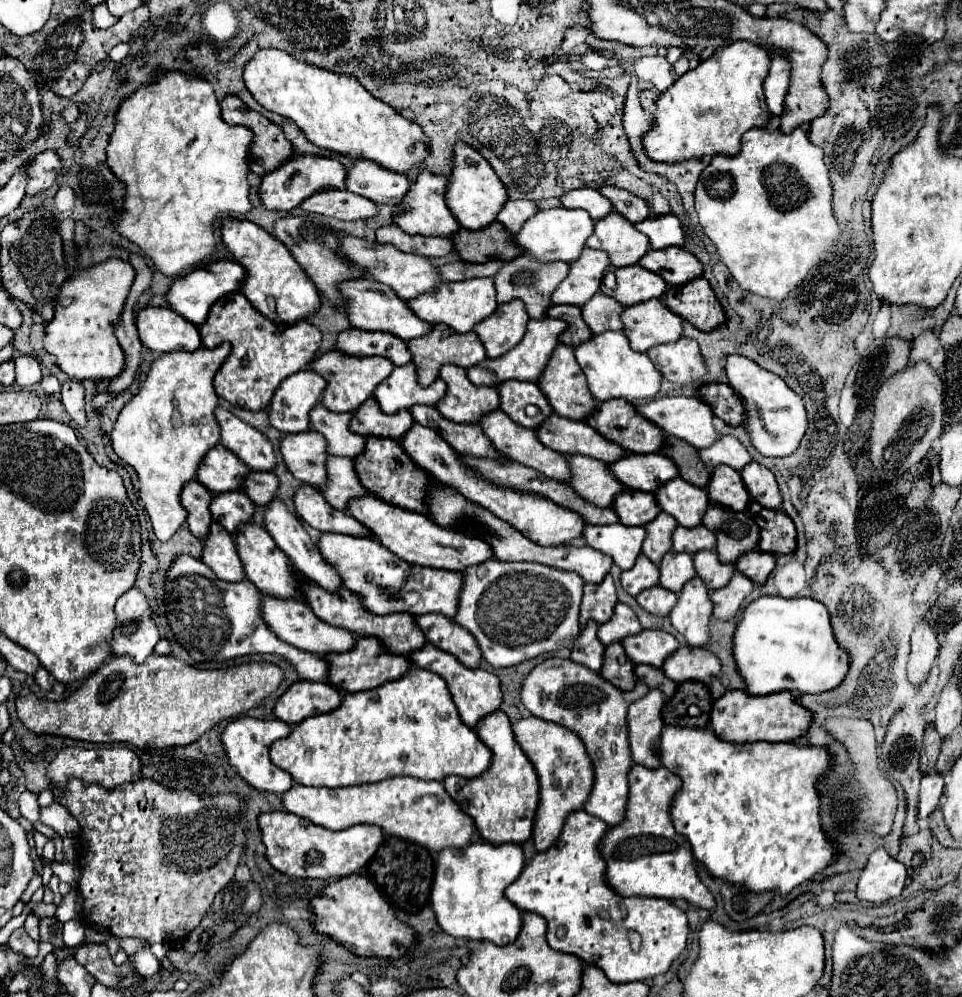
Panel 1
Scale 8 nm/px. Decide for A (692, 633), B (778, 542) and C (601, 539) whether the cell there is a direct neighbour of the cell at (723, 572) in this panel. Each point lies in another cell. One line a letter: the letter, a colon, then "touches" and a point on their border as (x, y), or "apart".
A: touches (703, 583)
B: apart
C: apart

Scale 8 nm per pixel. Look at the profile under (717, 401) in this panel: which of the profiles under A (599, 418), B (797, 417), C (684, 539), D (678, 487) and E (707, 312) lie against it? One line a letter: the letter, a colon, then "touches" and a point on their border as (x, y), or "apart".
A: apart
B: touches (740, 400)
C: apart
D: apart
E: apart

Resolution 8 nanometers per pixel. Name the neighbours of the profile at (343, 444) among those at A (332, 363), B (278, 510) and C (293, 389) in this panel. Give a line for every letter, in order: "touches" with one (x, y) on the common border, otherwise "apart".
A: touches (333, 411)
B: apart
C: touches (309, 412)

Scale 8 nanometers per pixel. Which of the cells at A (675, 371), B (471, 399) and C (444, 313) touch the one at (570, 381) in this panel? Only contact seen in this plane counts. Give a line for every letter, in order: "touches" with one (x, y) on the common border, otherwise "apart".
A: apart
B: apart
C: apart

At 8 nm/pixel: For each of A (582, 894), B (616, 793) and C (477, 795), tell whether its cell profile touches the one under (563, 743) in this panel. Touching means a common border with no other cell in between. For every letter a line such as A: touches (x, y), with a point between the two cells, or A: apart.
A: touches (560, 831)
B: touches (583, 745)
C: touches (535, 773)

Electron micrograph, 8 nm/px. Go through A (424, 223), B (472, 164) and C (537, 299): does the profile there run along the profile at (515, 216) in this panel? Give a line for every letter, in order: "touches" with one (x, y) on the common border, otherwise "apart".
A: apart
B: touches (500, 209)
C: apart

